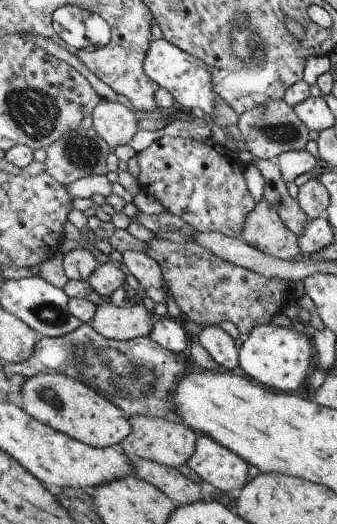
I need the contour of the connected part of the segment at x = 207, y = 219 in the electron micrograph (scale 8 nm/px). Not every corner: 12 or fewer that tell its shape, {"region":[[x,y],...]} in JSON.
{"region":[[165,135],[141,190],[198,233],[240,236],[255,203],[238,153]]}

